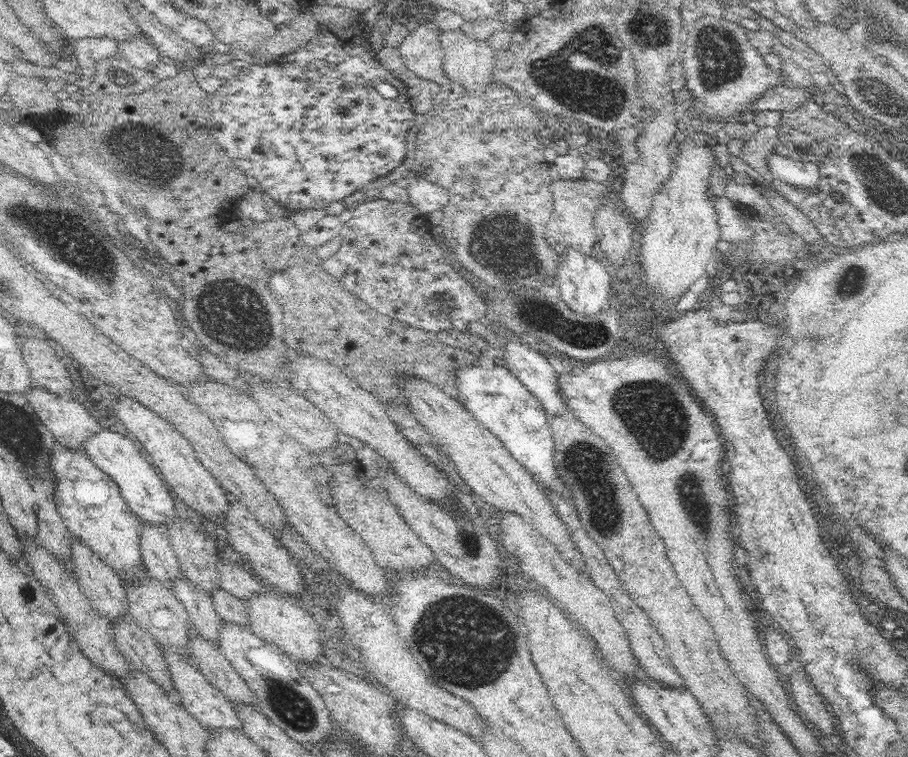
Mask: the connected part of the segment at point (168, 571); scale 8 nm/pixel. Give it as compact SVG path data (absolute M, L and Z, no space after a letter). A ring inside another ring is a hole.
M148 523L140 526L140 553L148 574L171 588L174 580L182 578L182 569L179 568L178 558L168 542L168 532L162 532L162 528Z

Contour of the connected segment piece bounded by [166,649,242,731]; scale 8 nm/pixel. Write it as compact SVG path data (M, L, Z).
M172 649L170 656L166 656L166 660L170 662L170 677L174 682L176 691L180 693L180 704L187 712L196 716L198 722L202 722L202 726L208 726L210 730L232 729L242 731L242 722L234 709L234 704L228 700L220 690L214 686L190 661L184 660L179 654Z

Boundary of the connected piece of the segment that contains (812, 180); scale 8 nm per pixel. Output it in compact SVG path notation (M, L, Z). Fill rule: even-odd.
M774 154L768 160L769 179L775 178L791 184L800 191L816 193L818 190L818 180L820 180L819 168L808 161L794 161L790 158L780 157Z

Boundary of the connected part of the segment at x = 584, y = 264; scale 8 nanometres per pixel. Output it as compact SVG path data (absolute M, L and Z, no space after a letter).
M575 248L568 250L564 256L558 276L554 276L556 284L561 290L561 300L569 306L574 314L582 316L594 316L600 313L605 307L608 307L610 294L610 278L606 274L606 268L600 264L600 260L594 260L595 255L586 257Z

